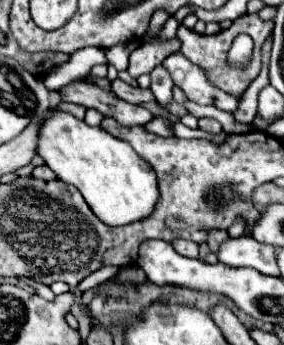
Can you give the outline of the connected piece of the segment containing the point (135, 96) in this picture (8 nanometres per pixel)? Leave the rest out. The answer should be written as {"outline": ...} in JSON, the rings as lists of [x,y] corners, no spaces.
{"outline":[[[116,78],[112,82],[112,90],[118,98],[126,100],[126,102],[132,102],[132,104],[144,104],[144,102],[150,102],[154,100],[154,94],[150,92],[150,89],[142,89],[140,87],[133,87],[126,82],[122,82],[120,78]]]}

